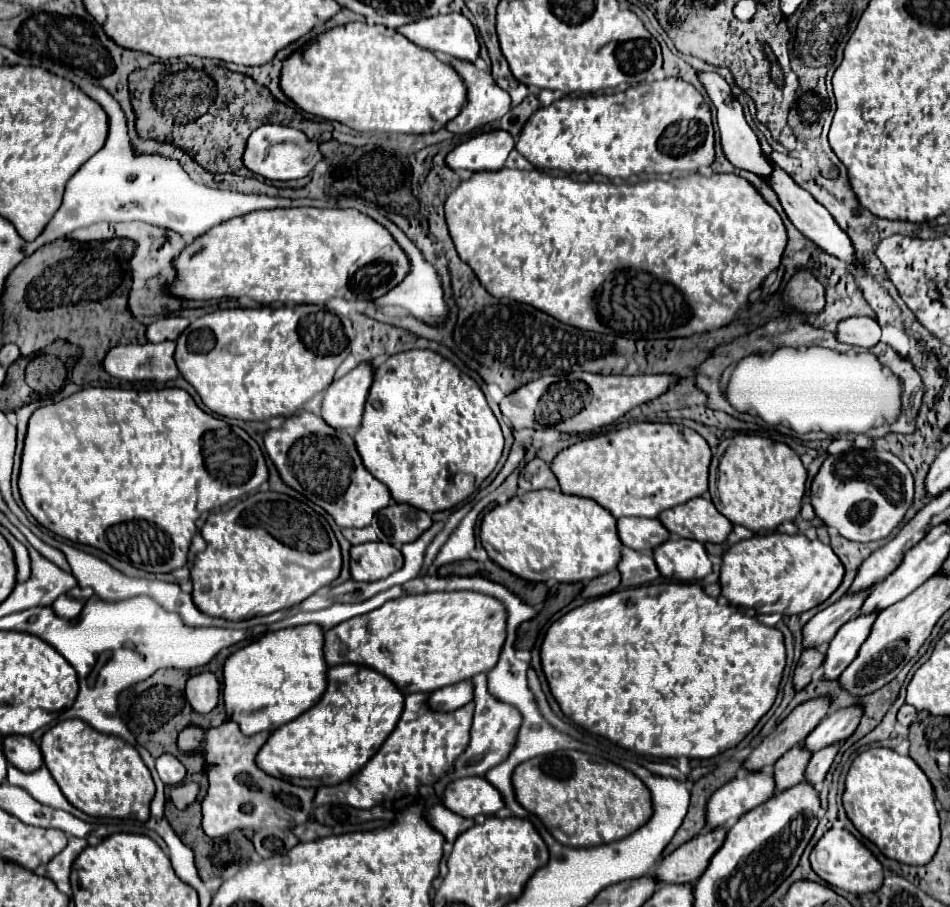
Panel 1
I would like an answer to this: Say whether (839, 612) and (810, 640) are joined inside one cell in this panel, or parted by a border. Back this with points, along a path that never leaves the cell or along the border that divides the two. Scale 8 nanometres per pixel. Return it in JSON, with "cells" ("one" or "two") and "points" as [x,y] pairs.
{"cells":"one","points":[[813,631]]}

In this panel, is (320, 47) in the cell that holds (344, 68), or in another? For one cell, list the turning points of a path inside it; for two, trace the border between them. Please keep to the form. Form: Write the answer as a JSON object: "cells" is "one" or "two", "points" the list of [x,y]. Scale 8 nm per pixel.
{"cells":"one","points":[[334,54]]}

